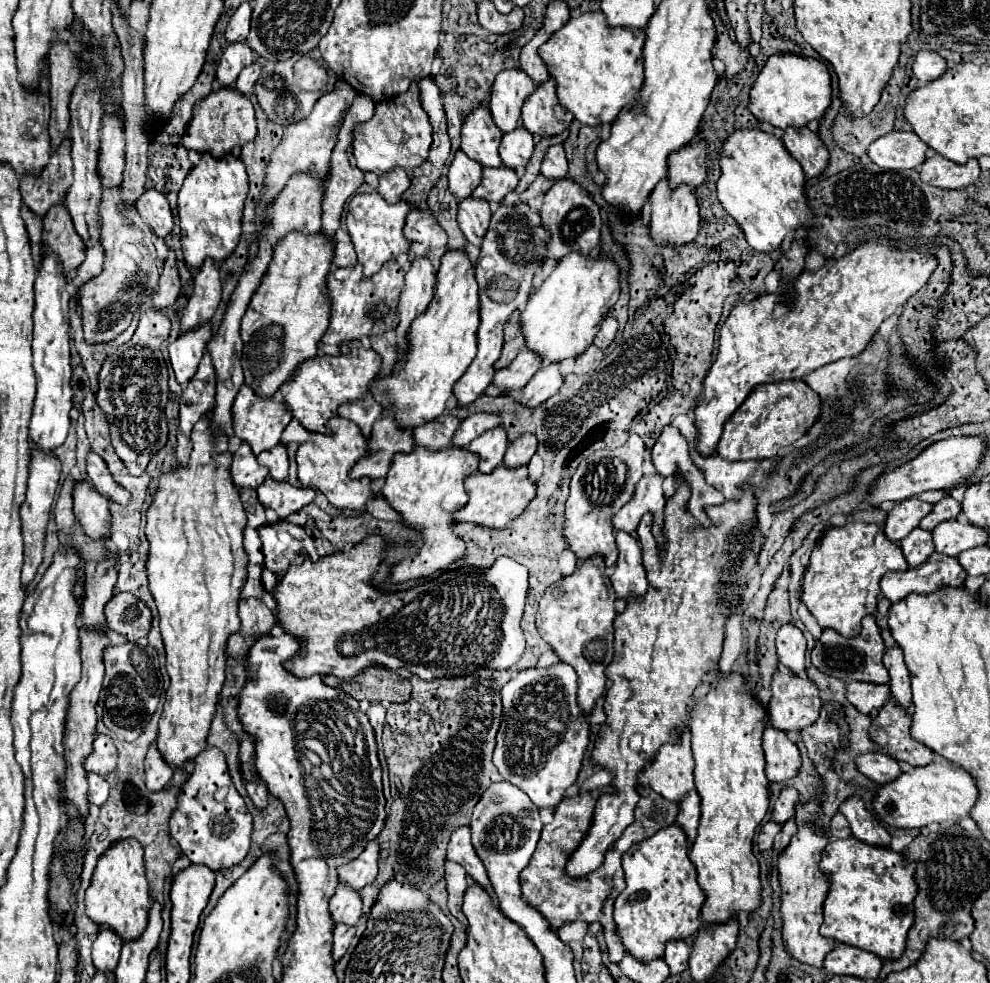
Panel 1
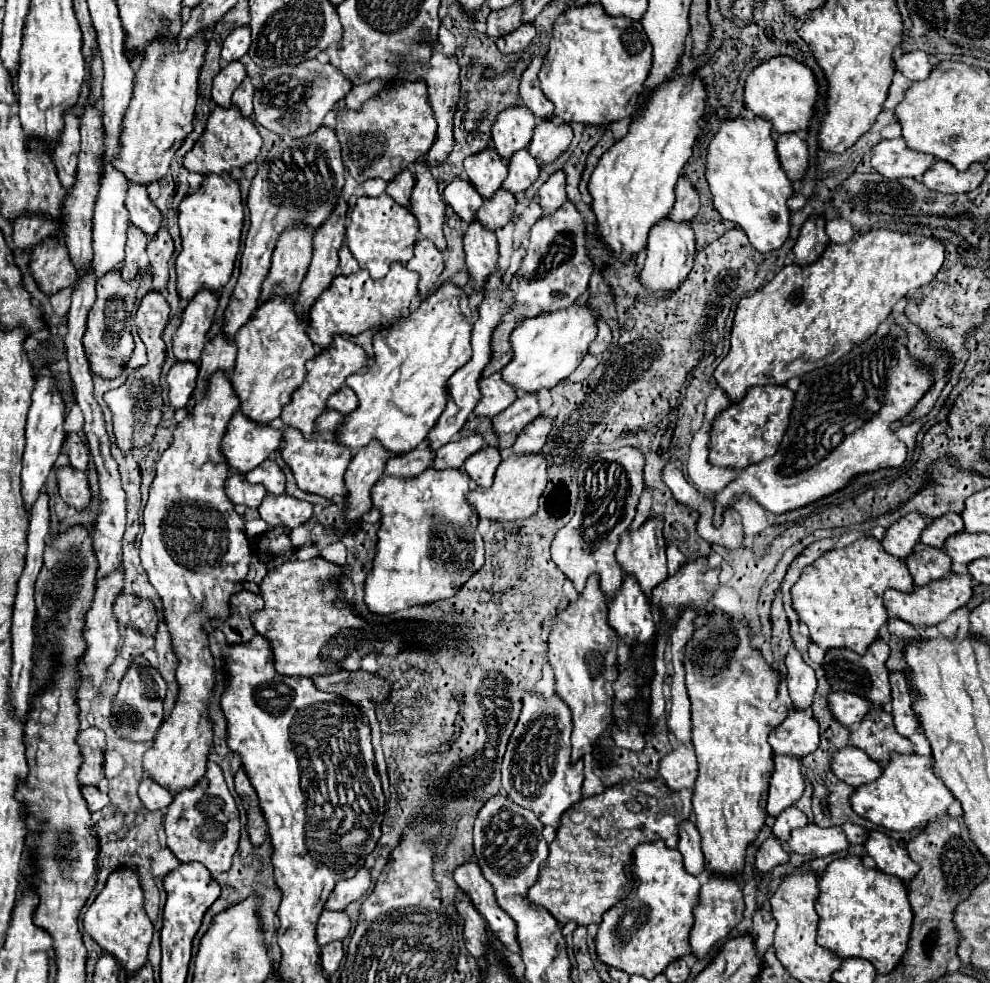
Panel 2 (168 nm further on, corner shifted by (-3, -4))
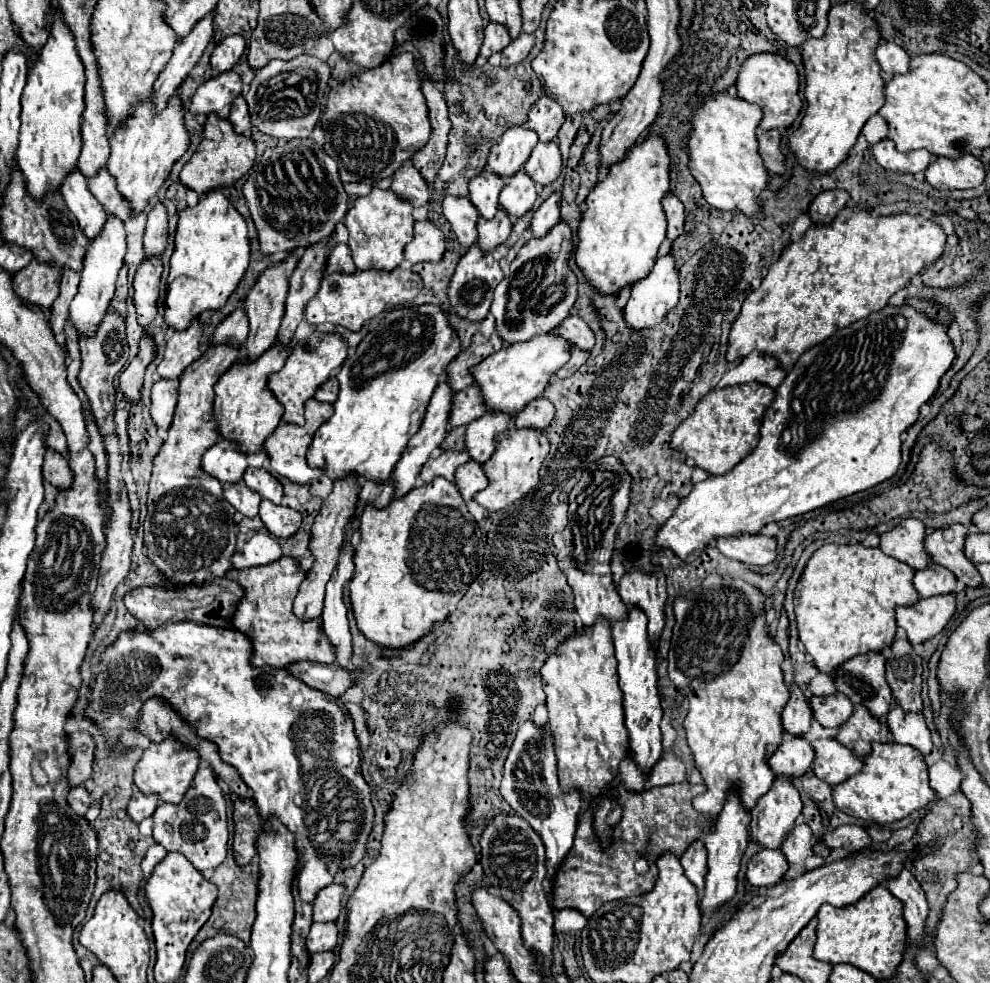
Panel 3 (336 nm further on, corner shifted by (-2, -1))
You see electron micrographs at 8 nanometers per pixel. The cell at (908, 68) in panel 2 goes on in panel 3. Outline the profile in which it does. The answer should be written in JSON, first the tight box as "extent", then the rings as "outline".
{"extent":[875,42,911,74],"outline":[[[889,42],[879,44],[875,56],[885,74],[907,74],[909,72],[911,56],[897,44],[889,44]]]}

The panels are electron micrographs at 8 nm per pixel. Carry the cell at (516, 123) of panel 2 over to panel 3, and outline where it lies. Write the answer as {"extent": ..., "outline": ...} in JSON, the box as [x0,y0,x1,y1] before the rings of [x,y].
{"extent":[487,126,537,176],"outline":[[[511,126],[499,142],[491,148],[487,158],[487,168],[499,176],[511,176],[521,170],[527,162],[533,146],[537,144],[537,132],[527,126]]]}

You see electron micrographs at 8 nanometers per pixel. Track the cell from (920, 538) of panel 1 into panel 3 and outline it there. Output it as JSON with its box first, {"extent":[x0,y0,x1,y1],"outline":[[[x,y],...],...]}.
{"extent":[913,560,957,598],"outline":[[[929,560],[929,566],[925,570],[917,570],[913,580],[921,598],[955,592],[955,582],[957,582],[955,574],[945,566],[937,564],[935,560]]]}

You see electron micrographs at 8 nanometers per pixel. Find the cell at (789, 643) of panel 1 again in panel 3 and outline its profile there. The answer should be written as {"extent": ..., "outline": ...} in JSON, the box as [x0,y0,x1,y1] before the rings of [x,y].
{"extent":[783,682,813,736],"outline":[[[793,682],[791,684],[791,698],[783,708],[783,728],[797,736],[797,734],[807,734],[809,732],[809,722],[813,718],[811,706],[803,696],[803,690]]]}

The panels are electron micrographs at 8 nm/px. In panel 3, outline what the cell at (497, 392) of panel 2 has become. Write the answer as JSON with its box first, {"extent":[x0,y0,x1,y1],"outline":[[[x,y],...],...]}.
{"extent":[451,384,487,426],"outline":[[[473,384],[465,390],[457,392],[453,398],[453,410],[451,410],[451,426],[465,426],[477,418],[481,418],[487,412],[485,396],[483,392]]]}

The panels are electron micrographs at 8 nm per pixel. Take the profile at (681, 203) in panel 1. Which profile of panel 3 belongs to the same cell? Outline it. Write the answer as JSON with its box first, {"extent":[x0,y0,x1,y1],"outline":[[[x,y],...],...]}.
{"extent":[623,252,679,330],"outline":[[[667,252],[655,260],[655,266],[651,268],[651,272],[645,278],[641,278],[637,284],[633,284],[631,298],[623,310],[625,320],[631,328],[637,328],[637,330],[655,326],[677,304],[677,300],[679,300],[679,268],[675,266],[673,252]]]}

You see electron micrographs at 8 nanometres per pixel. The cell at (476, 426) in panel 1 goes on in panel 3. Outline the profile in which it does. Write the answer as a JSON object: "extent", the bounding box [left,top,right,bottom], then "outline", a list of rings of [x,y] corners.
{"extent":[421,450,469,482],"outline":[[[445,450],[441,452],[437,458],[429,458],[425,464],[423,464],[423,470],[421,470],[421,480],[423,482],[431,482],[435,476],[443,476],[447,480],[453,480],[453,474],[455,474],[455,468],[469,462],[469,452],[467,450],[461,450],[461,452],[455,452],[455,450]]]}

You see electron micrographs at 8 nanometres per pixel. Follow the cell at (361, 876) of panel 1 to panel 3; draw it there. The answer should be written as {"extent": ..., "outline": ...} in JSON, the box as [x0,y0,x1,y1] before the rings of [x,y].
{"extent":[313,884,345,922],"outline":[[[343,884],[325,886],[315,898],[313,920],[315,922],[335,922],[339,912],[341,912],[343,894],[345,894],[345,886]]]}

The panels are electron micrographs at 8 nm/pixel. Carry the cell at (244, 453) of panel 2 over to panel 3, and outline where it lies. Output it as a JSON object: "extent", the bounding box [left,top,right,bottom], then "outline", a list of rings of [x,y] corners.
{"extent":[201,438,247,484],"outline":[[[221,438],[203,456],[201,464],[205,472],[213,474],[221,482],[229,482],[229,484],[239,482],[247,468],[247,454],[237,448],[239,448],[237,442]]]}

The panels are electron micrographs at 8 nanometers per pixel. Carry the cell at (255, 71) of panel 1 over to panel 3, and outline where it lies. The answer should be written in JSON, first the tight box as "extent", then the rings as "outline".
{"extent":[229,94,251,136],"outline":[[[239,94],[231,106],[231,114],[229,114],[229,120],[233,122],[235,130],[239,130],[239,134],[245,134],[249,136],[251,134],[251,118],[249,118],[249,108],[247,108],[247,102],[243,98],[243,94]]]}

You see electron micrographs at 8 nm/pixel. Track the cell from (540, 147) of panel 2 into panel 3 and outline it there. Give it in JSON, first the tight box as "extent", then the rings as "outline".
{"extent":[525,140,561,186],"outline":[[[557,140],[547,144],[537,142],[529,160],[525,162],[525,170],[541,186],[553,182],[561,172],[561,150],[557,146]]]}

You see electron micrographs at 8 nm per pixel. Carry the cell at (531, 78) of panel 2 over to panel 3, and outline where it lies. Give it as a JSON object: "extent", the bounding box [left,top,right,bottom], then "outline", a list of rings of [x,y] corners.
{"extent":[527,94,565,142],"outline":[[[541,94],[527,116],[527,126],[537,130],[539,140],[541,142],[551,142],[557,136],[557,130],[561,128],[565,114],[561,110],[561,106],[557,106],[557,102],[553,102],[547,94]]]}

